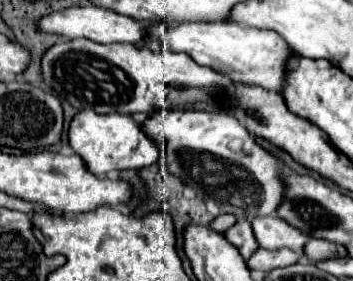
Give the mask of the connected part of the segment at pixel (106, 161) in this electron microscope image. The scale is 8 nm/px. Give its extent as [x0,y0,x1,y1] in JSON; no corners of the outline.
[69,112,161,176]

